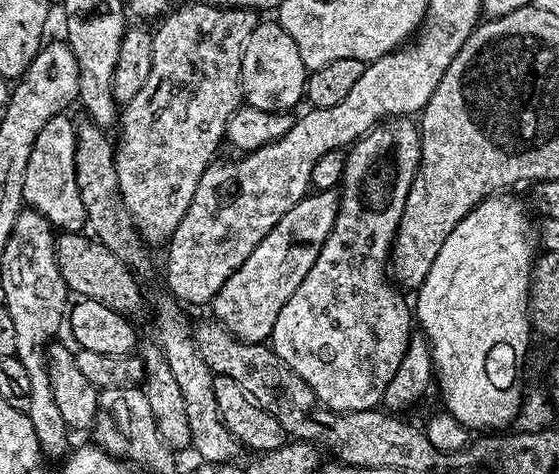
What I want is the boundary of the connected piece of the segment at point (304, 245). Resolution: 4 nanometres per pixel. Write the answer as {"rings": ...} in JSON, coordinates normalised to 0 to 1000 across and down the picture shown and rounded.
{"rings":[[[562,401],[538,420],[535,432],[528,432],[528,441],[506,449],[492,483],[485,483],[485,492],[478,492],[478,500],[463,508],[449,542],[442,542],[442,551],[435,551],[435,559],[428,559],[428,568],[420,568],[413,584],[406,584],[399,610],[392,610],[392,618],[381,629],[377,654],[388,662],[383,665],[386,679],[395,681],[422,715],[431,715],[436,724],[474,724],[492,694],[492,669],[499,652],[506,652],[521,618],[535,610],[535,593],[542,593],[542,584],[556,576],[556,559],[564,559],[564,542],[571,542],[571,525],[578,525],[578,508],[585,508],[608,441],[610,422],[601,401]]]}

